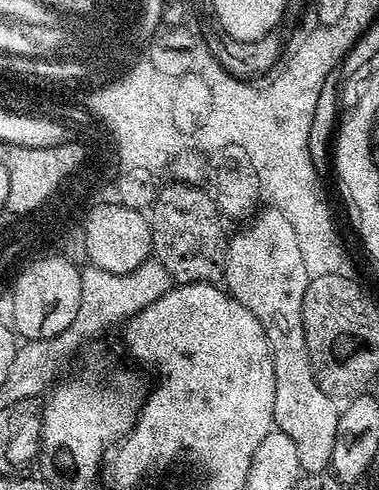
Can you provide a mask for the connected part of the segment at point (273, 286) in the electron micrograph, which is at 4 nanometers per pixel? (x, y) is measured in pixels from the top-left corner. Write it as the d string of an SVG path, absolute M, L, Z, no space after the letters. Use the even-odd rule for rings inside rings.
M266 206L262 210L255 211L248 222L241 225L243 228L226 241L226 265L222 271L224 288L252 310L260 326L264 326L276 374L274 422L277 431L288 434L288 438L296 442L303 473L322 474L330 468L340 408L331 396L320 390L308 358L308 342L299 313L306 289L306 273L294 234L287 220L278 216L276 207Z

